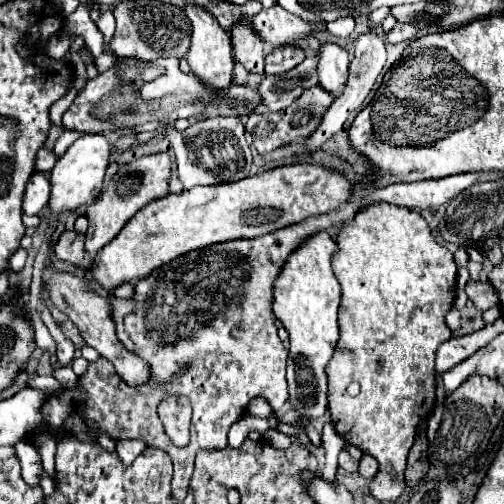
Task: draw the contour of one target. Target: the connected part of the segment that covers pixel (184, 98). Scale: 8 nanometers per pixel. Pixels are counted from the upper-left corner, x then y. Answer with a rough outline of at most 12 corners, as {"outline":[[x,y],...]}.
{"outline":[[124,59],[64,113],[82,133],[154,131],[166,119],[250,115],[262,99],[182,73]]}

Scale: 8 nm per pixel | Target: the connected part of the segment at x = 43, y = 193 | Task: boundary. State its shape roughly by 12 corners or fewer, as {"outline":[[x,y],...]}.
{"outline":[[32,173],[24,191],[24,213],[38,215],[50,195],[48,179]]}

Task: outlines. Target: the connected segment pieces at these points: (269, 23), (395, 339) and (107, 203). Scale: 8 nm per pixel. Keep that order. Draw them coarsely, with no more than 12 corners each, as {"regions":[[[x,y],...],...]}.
{"regions":[[[280,5],[254,15],[252,27],[275,48],[324,25],[304,23]],[[370,203],[332,271],[326,365],[344,441],[404,491],[452,337],[456,263],[426,219]],[[168,153],[140,157],[108,181],[86,217],[96,255],[126,221],[168,195]]]}

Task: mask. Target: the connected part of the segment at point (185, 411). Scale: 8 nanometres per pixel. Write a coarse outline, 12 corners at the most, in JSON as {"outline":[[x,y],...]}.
{"outline":[[166,395],[158,415],[176,447],[190,441],[190,401]]}

